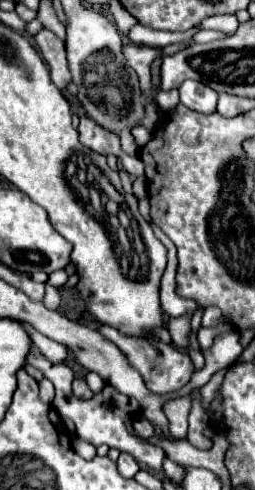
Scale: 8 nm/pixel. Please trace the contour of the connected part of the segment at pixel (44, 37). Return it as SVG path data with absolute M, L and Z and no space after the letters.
M42 29L40 33L34 35L34 41L42 53L42 57L46 59L50 73L52 73L52 81L54 85L60 89L60 93L66 97L68 85L72 81L70 69L68 69L68 59L66 59L66 49L64 43L48 29Z

